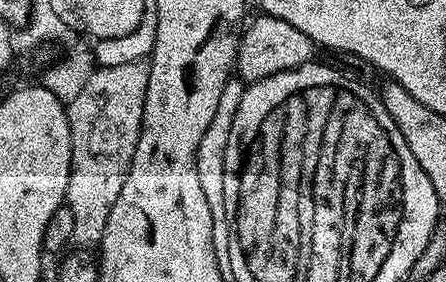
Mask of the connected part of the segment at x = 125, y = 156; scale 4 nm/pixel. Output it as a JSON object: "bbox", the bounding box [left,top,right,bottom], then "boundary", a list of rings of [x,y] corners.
{"bbox":[65,61,149,248],"boundary":[[[144,61],[118,64],[114,67],[98,65],[80,90],[79,96],[67,106],[71,128],[71,176],[65,201],[75,216],[73,242],[81,248],[93,248],[107,228],[111,204],[115,204],[139,140],[145,89],[149,67]]]}

